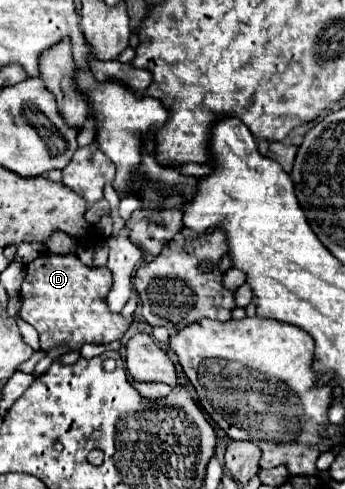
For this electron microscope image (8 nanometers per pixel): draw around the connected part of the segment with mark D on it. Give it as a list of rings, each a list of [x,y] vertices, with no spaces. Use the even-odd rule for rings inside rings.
[[[40,256],[26,266],[22,284],[20,316],[40,334],[40,348],[50,350],[58,344],[68,344],[70,350],[80,350],[82,344],[108,344],[122,340],[132,318],[110,312],[106,296],[112,288],[112,272],[108,268],[88,268],[76,256]]]

